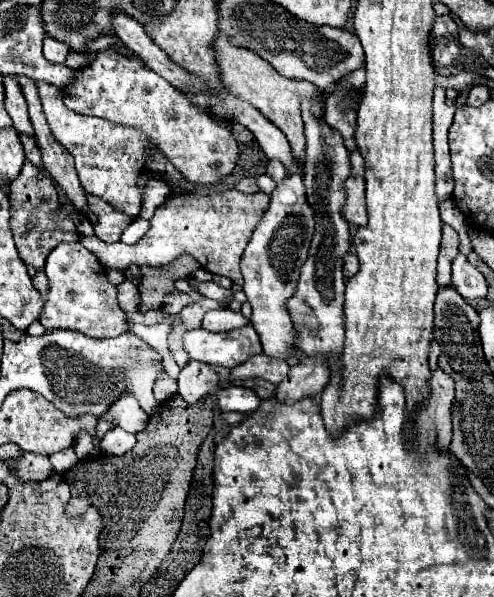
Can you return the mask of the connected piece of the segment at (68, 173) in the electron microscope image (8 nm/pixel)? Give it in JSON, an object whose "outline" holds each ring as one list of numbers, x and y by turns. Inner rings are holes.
{"outline":[[18,75,18,79,20,79,20,85,24,87,30,121,34,125,34,139,42,153,42,163,44,163,46,171,66,193,66,199,82,215,88,215,88,199,86,199,86,191,82,189,82,185,78,181,78,175,74,169,74,159,60,143,56,143,52,133,48,131,46,119,44,119,44,113,40,107,40,97,36,95,36,83,32,79,24,79,24,75]]}

